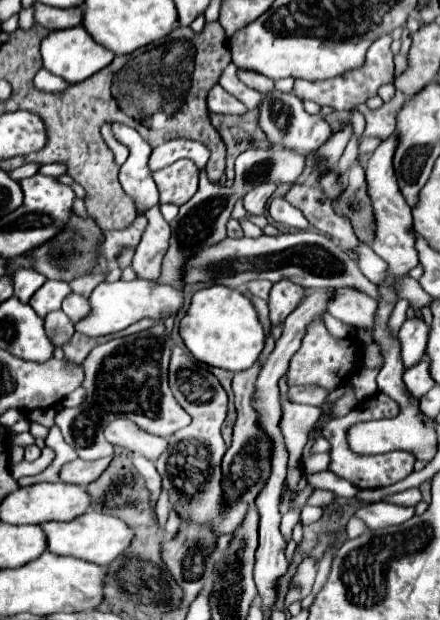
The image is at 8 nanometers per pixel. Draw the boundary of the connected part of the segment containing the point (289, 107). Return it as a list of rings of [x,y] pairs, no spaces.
[[[272,90],[262,98],[260,104],[260,126],[268,134],[268,140],[272,144],[282,144],[292,150],[306,150],[314,152],[318,150],[330,136],[330,126],[322,116],[310,116],[304,110],[304,104],[294,98],[294,94],[286,94],[280,90]]]

